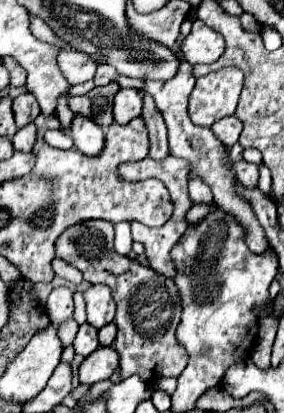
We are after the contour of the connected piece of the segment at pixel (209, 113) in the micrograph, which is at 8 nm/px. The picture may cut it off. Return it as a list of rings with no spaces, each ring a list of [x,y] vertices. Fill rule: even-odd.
[[[227,68],[197,78],[197,84],[189,96],[189,116],[197,126],[211,124],[233,115],[237,108],[239,92],[243,88],[243,72],[239,68]]]

